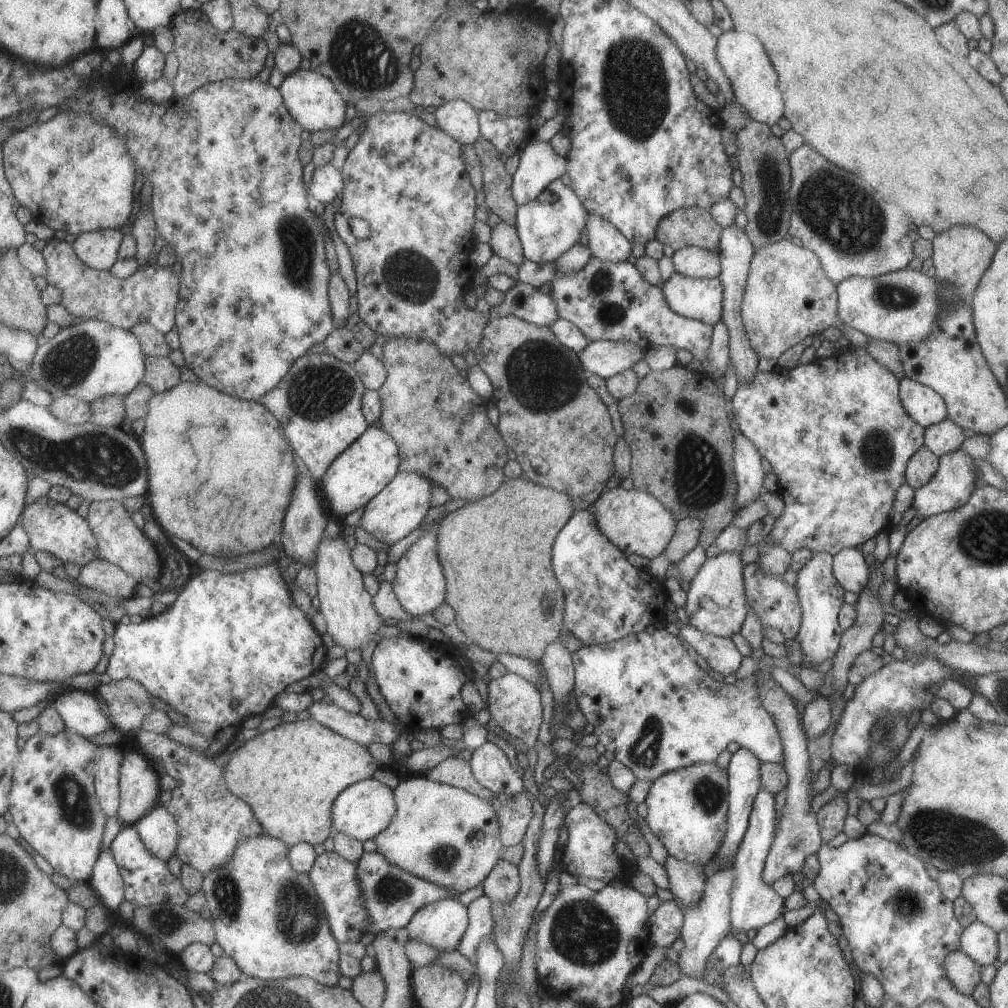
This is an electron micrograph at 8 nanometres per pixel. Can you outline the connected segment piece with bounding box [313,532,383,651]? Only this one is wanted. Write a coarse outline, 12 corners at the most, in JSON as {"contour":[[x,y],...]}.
{"contour":[[341,532],[313,574],[326,633],[360,650],[383,624]]}

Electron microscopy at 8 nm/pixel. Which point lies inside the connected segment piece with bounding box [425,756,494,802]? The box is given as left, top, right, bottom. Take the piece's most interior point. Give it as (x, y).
(453, 771)

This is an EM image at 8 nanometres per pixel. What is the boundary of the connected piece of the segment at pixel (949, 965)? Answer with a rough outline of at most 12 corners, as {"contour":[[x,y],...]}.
{"contour":[[964,952],[945,955],[943,968],[951,984],[972,996],[981,965]]}

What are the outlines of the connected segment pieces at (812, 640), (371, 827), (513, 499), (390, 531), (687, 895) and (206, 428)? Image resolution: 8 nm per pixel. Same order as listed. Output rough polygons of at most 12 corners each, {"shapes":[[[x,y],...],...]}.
{"shapes":[[[814,551],[794,587],[803,662],[835,656],[844,590],[832,555]],[[363,779],[331,805],[333,832],[363,842],[396,811],[391,787]],[[525,477],[438,520],[444,603],[484,651],[564,632],[575,510]],[[397,471],[364,506],[360,527],[388,548],[434,514],[433,484]],[[667,855],[670,892],[679,906],[703,894],[702,866]],[[199,380],[140,436],[164,534],[244,555],[298,466],[260,402]]]}

